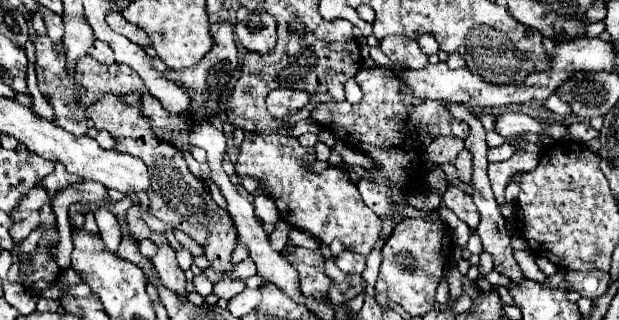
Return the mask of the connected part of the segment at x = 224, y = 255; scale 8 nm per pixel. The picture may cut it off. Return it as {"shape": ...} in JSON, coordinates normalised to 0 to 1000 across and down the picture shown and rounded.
{"shape":[[[171,294],[155,325],[139,338],[139,363],[152,375],[152,394],[158,406],[174,406],[184,425],[187,438],[184,463],[197,463],[197,475],[226,488],[233,513],[239,513],[242,525],[239,538],[246,538],[246,613],[242,613],[246,669],[258,688],[268,688],[281,713],[307,731],[330,775],[330,800],[336,806],[342,844],[355,856],[378,850],[375,788],[384,763],[384,725],[375,675],[365,656],[352,650],[352,638],[333,600],[330,569],[320,563],[304,531],[294,481],[278,450],[246,425],[239,375],[229,375],[226,363],[226,325],[200,331],[191,300]]]}

